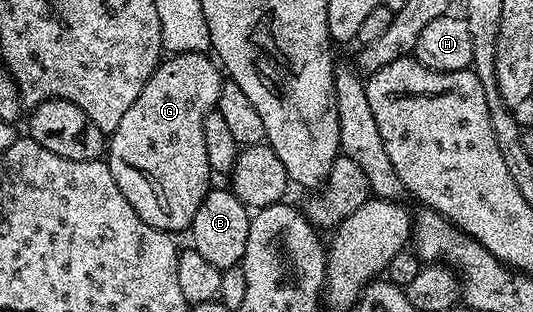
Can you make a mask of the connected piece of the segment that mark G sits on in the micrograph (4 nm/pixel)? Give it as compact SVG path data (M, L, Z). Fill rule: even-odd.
M208 53L165 56L150 79L146 79L146 87L142 87L138 99L134 99L134 104L126 110L126 115L122 115L116 130L107 138L106 163L110 167L110 175L114 175L114 183L118 183L118 191L126 195L130 207L134 207L150 227L158 227L173 235L179 234L179 229L191 230L194 215L198 215L198 207L202 207L214 180L210 159L206 159L202 123L206 115L215 110L223 86L221 70Z

